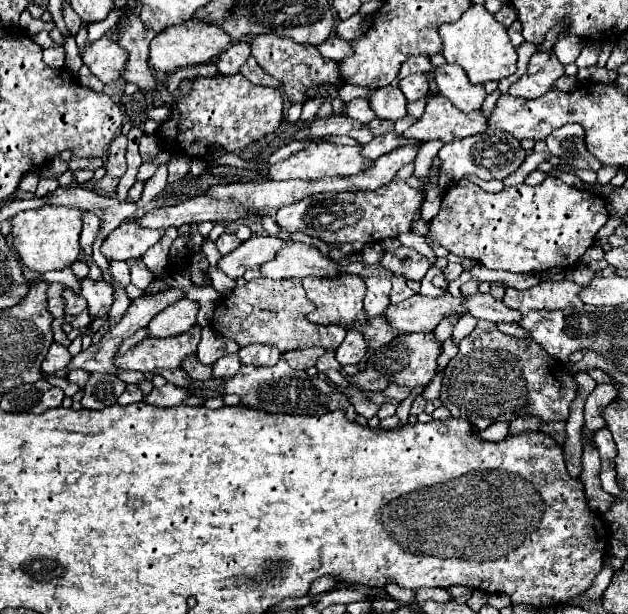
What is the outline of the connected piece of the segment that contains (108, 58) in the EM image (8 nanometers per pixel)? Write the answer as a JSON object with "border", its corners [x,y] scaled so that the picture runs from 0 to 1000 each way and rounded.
{"border":[[[161,60],[151,70],[139,70],[129,83],[129,93],[132,103],[145,112],[145,119],[164,135],[186,132],[205,99],[205,86],[174,60]]]}

